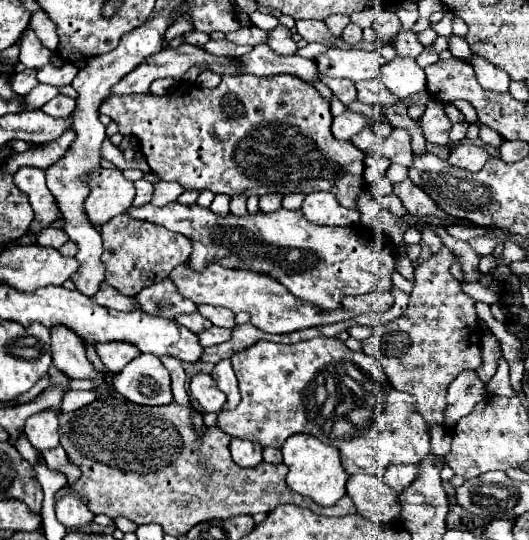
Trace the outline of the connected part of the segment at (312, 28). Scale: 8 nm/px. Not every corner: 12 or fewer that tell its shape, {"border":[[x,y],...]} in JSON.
{"border":[[298,21],[296,29],[308,43],[332,47],[334,37],[324,21]]}

